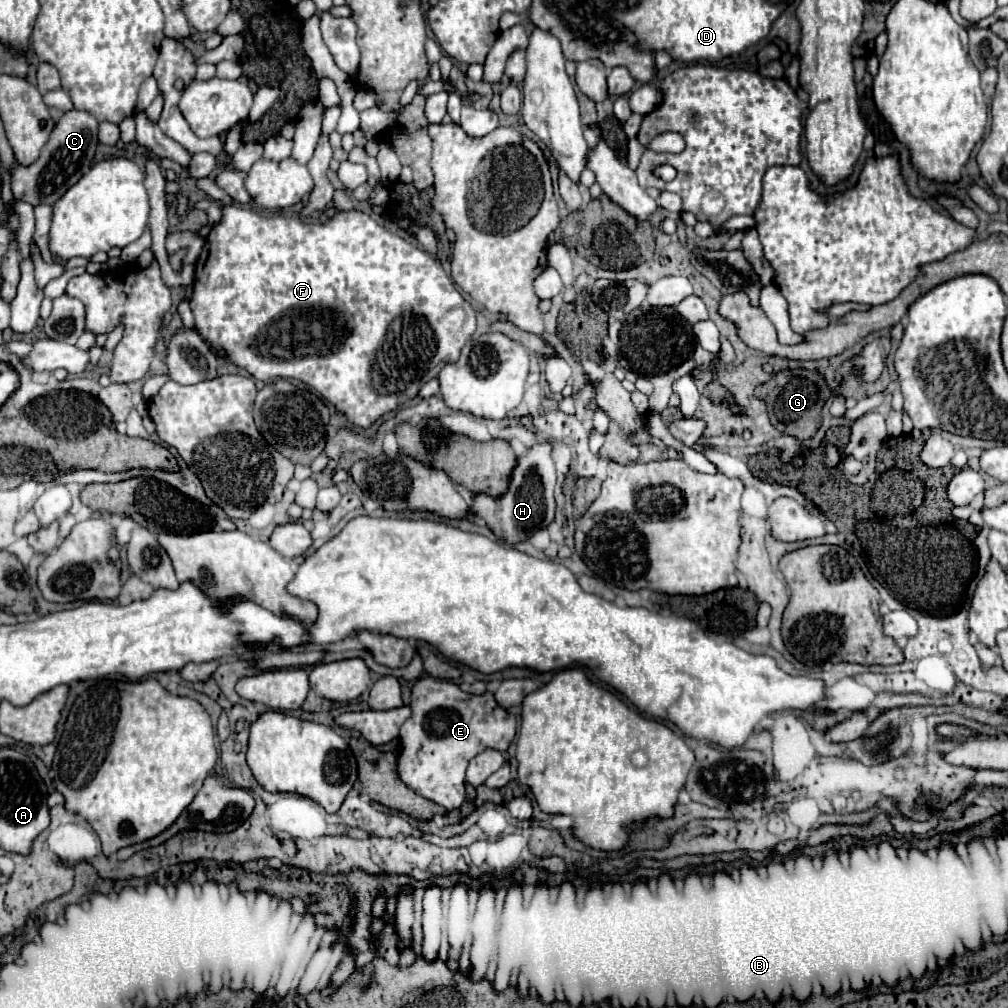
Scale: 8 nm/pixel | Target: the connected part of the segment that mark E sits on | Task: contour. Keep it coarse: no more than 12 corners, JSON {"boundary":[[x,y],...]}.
{"boundary":[[430,676],[400,728],[400,780],[460,808],[468,760],[506,752],[492,692]]}

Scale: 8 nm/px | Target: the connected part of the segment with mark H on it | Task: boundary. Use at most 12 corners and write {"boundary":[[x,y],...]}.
{"boundary":[[540,442],[508,490],[474,494],[470,516],[508,544],[554,520],[556,466]]}

